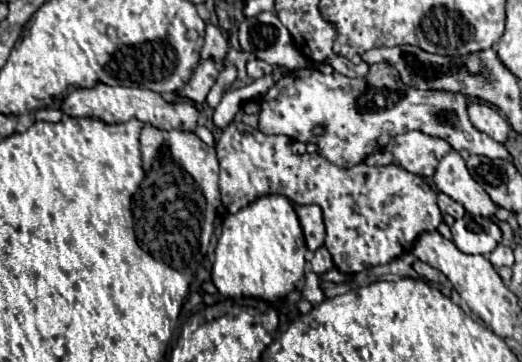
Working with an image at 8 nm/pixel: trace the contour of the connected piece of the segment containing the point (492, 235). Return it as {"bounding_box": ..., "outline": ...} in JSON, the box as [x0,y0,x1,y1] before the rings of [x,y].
{"bounding_box":[452,214,502,256],"outline":[[[464,214],[452,224],[452,242],[464,254],[482,254],[488,256],[502,240],[502,232],[494,220]]]}

